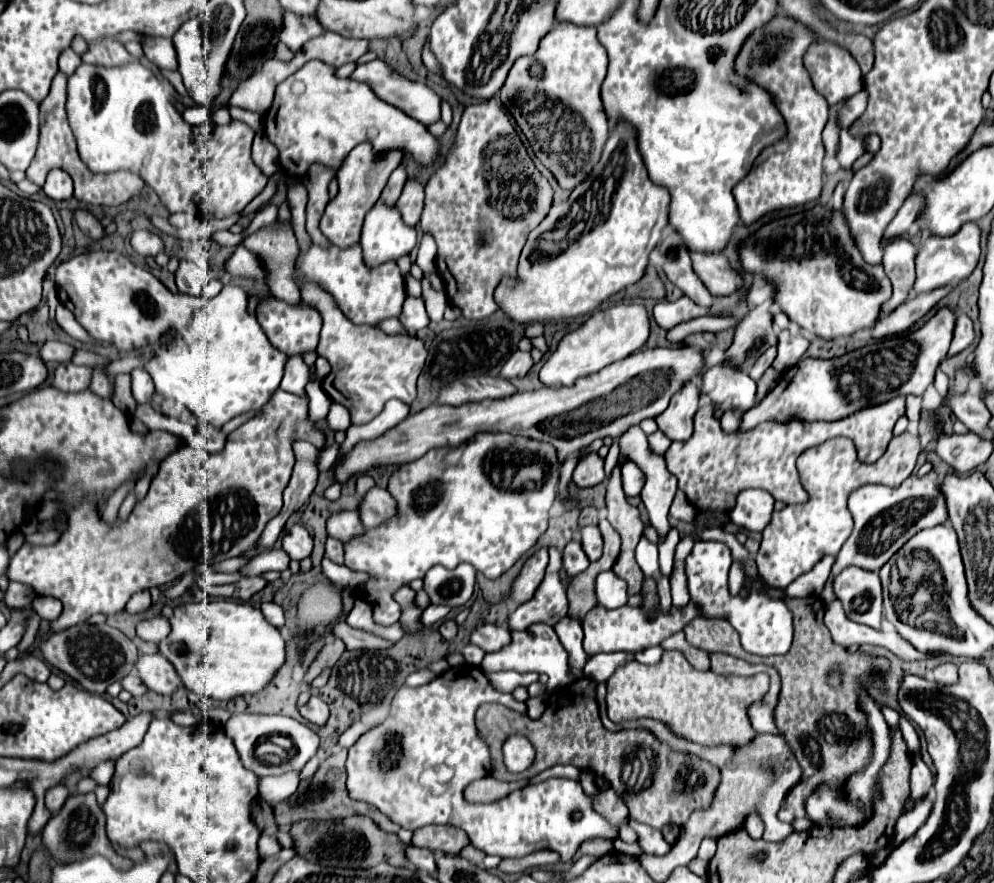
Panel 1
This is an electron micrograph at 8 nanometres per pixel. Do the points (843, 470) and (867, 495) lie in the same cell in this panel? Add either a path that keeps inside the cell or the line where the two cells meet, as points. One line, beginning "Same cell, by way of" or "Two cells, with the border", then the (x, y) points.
Two cells, with the border (853, 519), (847, 501), (854, 490), (859, 490), (862, 486), (870, 484), (881, 484), (894, 488)

